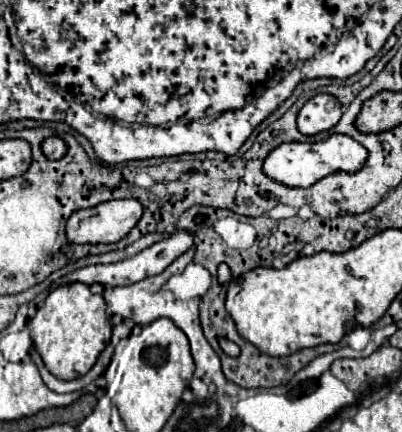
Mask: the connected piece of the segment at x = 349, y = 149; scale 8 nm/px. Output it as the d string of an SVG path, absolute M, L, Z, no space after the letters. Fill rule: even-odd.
M332 134L330 138L314 142L314 144L310 144L310 142L284 142L284 144L276 146L266 156L262 170L268 178L272 178L278 184L284 184L290 188L308 188L332 172L338 172L338 170L356 172L356 170L360 170L366 154L368 152L364 150L364 146L360 146L356 140L352 140L344 134Z

